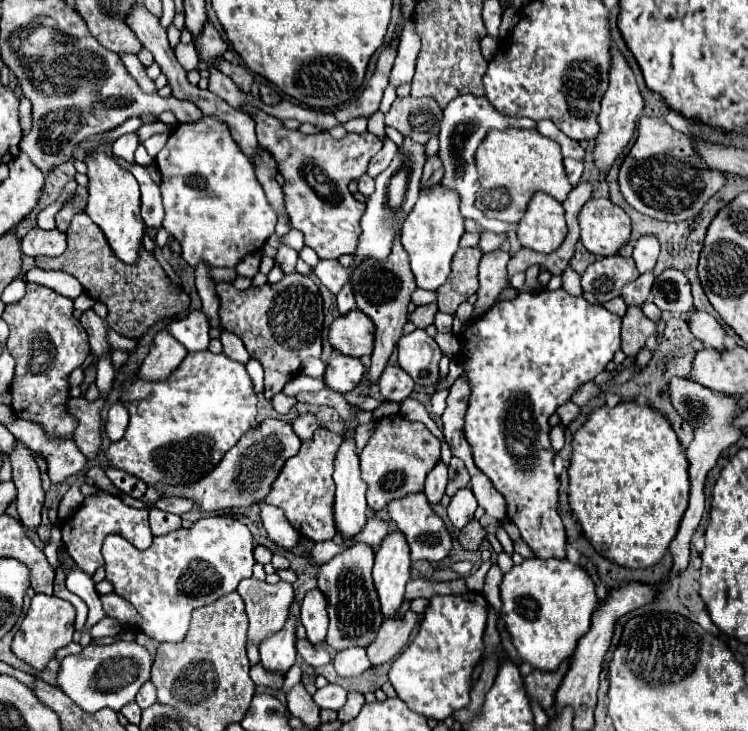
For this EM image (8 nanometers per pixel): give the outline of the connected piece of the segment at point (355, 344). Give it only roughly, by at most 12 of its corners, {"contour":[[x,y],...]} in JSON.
{"contour":[[350,310],[330,326],[330,344],[346,356],[372,354],[374,322]]}

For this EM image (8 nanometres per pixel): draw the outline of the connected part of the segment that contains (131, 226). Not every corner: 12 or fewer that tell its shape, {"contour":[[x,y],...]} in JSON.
{"contour":[[90,154],[86,214],[122,262],[138,260],[146,224],[138,182]]}

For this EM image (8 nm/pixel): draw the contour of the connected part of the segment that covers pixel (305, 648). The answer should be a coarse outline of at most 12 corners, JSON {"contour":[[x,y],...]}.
{"contour":[[306,638],[296,642],[298,654],[314,668],[330,664],[324,646]]}

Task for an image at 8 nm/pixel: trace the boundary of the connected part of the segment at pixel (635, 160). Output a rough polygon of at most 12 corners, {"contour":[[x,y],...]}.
{"contour":[[642,116],[620,166],[624,200],[694,218],[724,186],[682,132]]}

